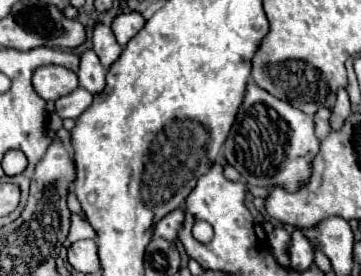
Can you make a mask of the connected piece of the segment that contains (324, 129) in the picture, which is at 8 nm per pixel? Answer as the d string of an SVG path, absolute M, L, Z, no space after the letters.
M325 106L319 108L319 112L313 116L313 120L315 120L315 132L317 132L317 138L319 140L325 140L325 134L331 132L329 118L331 118L331 110L325 108Z

